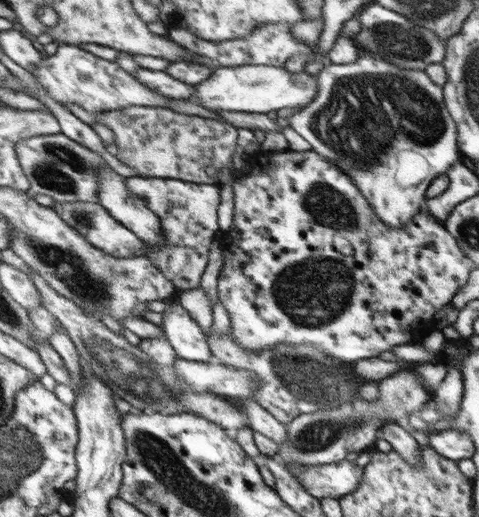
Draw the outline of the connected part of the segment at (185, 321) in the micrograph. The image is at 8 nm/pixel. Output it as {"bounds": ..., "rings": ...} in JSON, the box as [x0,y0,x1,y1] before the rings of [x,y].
{"bounds":[162,296,215,362],"rings":[[[176,296],[170,300],[169,308],[171,309],[162,314],[162,329],[176,349],[178,358],[190,362],[215,360],[208,336]]]}

